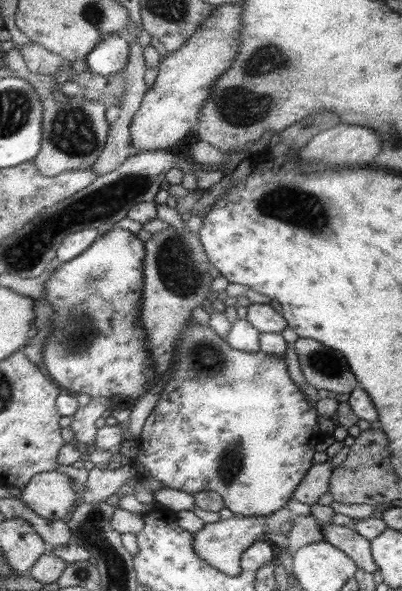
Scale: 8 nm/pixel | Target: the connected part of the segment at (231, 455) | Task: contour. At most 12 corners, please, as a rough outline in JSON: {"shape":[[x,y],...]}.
{"shape":[[192,319],[135,440],[146,477],[286,507],[316,406],[283,355]]}

